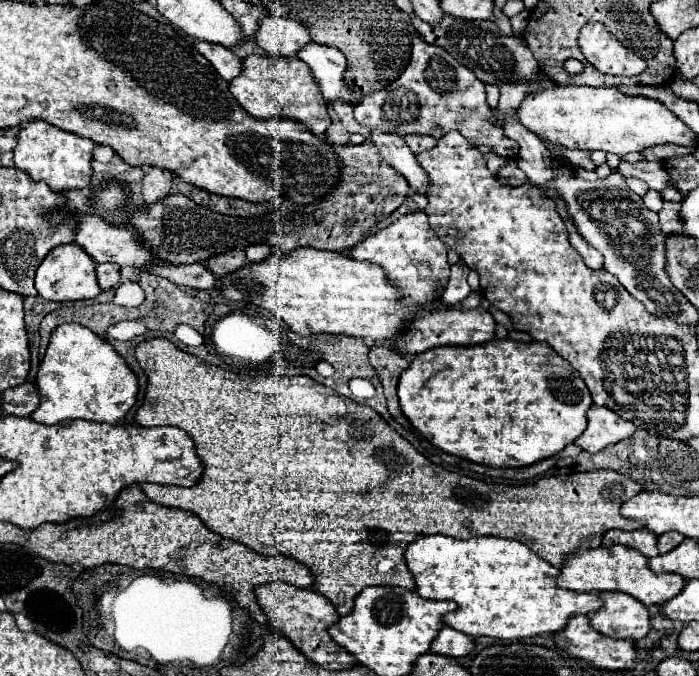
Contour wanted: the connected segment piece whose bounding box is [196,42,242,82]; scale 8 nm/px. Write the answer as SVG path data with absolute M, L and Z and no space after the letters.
M198 42L196 44L196 50L206 58L210 60L210 64L218 70L218 74L230 82L234 80L236 76L240 76L242 72L242 62L240 58L232 52L232 50L226 50L224 46L214 46L210 42Z

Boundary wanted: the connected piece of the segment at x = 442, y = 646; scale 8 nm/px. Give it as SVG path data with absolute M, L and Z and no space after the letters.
M444 626L438 636L432 640L432 652L442 654L446 658L460 658L474 650L474 638L468 634L458 634L458 630L450 630Z

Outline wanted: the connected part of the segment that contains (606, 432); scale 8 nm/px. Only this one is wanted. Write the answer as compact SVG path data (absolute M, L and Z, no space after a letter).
M590 406L586 416L588 416L588 426L576 438L574 444L578 444L582 450L590 454L596 454L606 446L616 444L624 438L630 438L636 430L632 422L620 418L614 410L606 406Z

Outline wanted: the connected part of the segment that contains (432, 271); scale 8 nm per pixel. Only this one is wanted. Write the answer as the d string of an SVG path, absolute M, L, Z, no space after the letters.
M422 210L410 212L402 218L398 218L388 228L376 232L374 236L368 236L360 244L356 244L350 250L350 256L354 260L366 260L382 266L392 282L396 282L404 296L408 298L408 304L430 304L436 302L450 278L450 262L448 262L448 248L444 242L436 236L436 232L428 224L428 216Z

